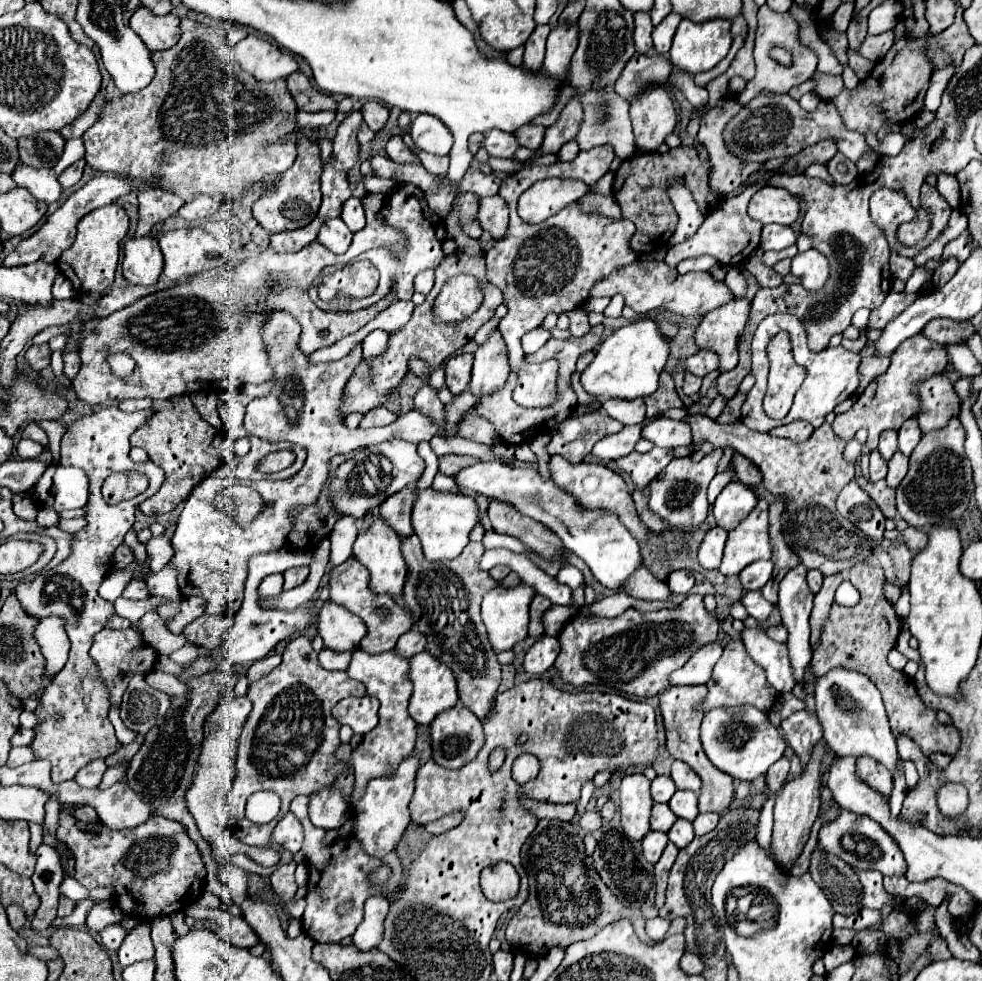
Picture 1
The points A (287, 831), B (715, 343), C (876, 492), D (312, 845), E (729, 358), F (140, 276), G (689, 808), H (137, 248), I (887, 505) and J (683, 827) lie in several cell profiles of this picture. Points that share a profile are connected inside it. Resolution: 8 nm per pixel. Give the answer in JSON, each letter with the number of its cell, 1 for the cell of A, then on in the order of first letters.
{"A":1,"B":2,"C":3,"D":4,"E":2,"F":5,"G":6,"H":5,"I":3,"J":7}

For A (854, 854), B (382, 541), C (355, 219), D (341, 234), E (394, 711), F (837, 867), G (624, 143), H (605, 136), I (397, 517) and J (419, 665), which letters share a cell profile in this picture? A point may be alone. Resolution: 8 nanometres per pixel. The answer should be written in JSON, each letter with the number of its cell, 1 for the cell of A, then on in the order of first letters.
{"A":1,"B":2,"C":3,"D":4,"E":5,"F":6,"G":7,"H":7,"I":8,"J":9}

